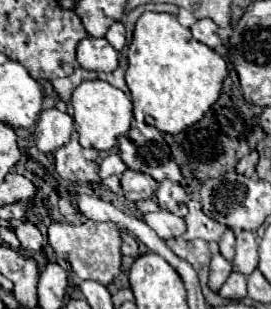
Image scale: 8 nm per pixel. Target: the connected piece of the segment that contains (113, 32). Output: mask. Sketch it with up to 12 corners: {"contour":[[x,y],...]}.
{"contour":[[119,21],[109,27],[105,39],[117,51],[125,45],[125,27]]}

